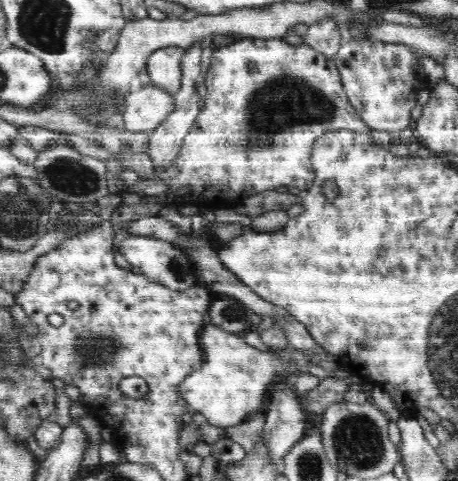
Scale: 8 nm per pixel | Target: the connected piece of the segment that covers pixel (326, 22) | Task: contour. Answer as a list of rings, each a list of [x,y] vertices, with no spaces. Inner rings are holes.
[[[324,17],[309,24],[303,42],[309,44],[314,50],[334,59],[334,54],[340,50],[343,34],[336,21],[330,17]]]

